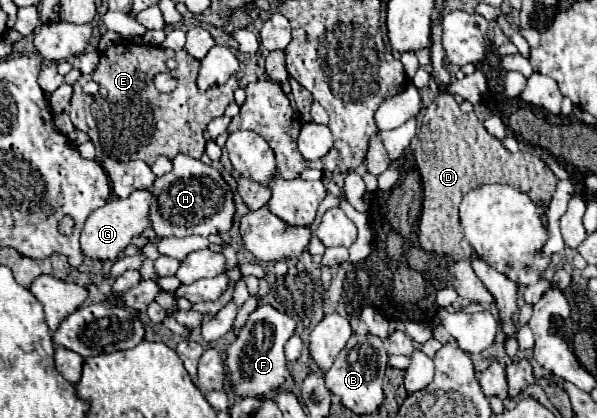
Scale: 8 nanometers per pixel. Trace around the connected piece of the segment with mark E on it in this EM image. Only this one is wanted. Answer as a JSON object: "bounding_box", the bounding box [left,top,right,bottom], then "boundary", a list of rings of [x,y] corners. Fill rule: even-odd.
{"bounding_box":[69,42,239,166],"boundary":[[[135,42],[113,44],[101,52],[99,64],[91,74],[91,78],[99,84],[99,92],[95,96],[85,96],[77,84],[73,86],[69,112],[71,122],[75,128],[89,134],[99,158],[107,156],[119,162],[143,160],[149,166],[159,156],[167,156],[169,160],[173,160],[177,154],[201,158],[205,152],[203,132],[207,124],[225,112],[227,104],[234,100],[239,83],[232,76],[221,86],[199,90],[197,72],[199,60],[189,56],[185,50],[173,52],[161,46]],[[173,54],[179,60],[179,68],[173,74],[179,86],[173,92],[159,92],[153,84],[153,78],[165,70],[163,62]]]}

